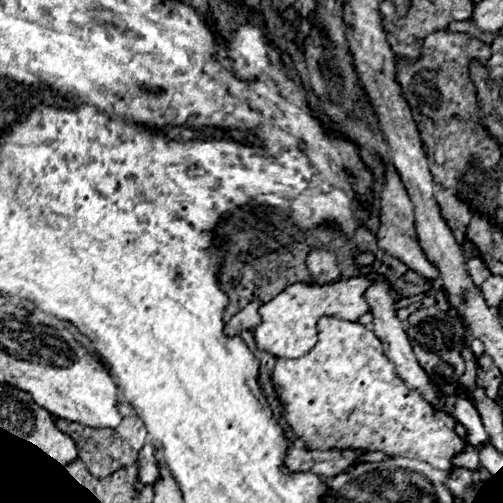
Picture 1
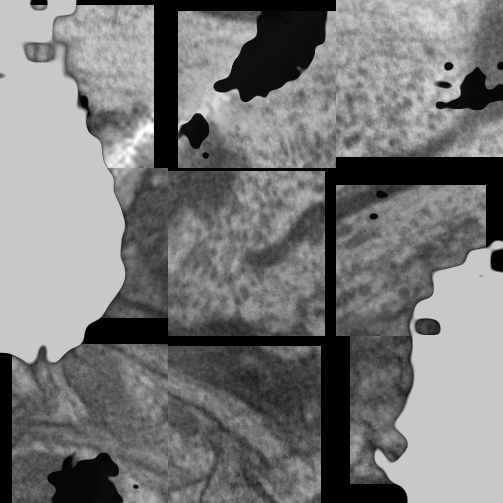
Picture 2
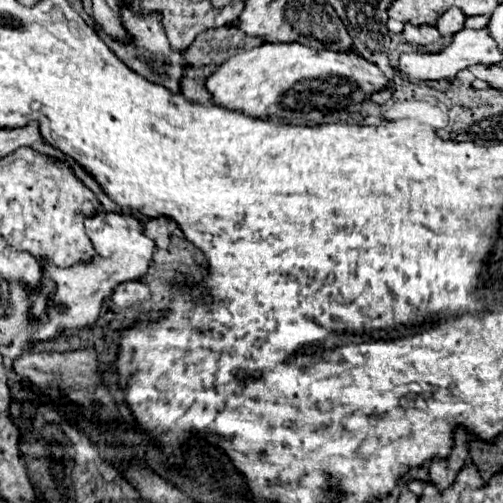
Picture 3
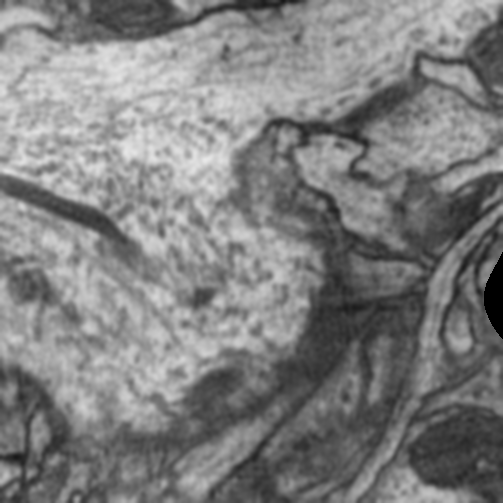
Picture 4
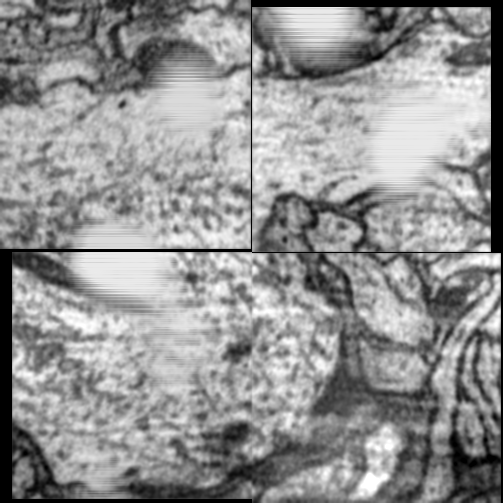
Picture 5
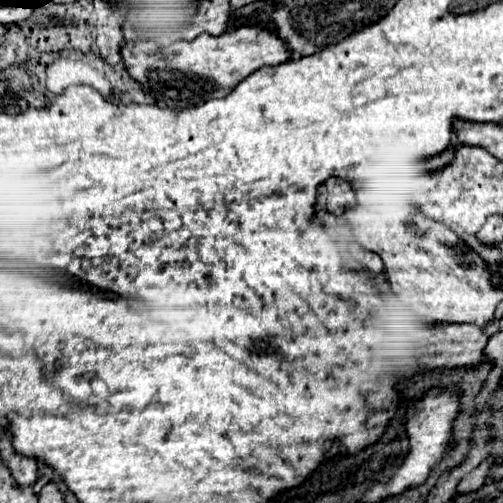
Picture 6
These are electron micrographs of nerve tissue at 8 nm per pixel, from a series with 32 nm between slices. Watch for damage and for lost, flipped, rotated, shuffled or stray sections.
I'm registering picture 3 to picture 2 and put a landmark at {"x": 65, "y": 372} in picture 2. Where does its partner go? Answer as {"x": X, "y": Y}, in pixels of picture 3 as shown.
{"x": 18, "y": 446}

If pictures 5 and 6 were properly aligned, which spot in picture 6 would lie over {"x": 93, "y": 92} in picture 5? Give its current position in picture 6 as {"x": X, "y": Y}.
{"x": 106, "y": 102}

